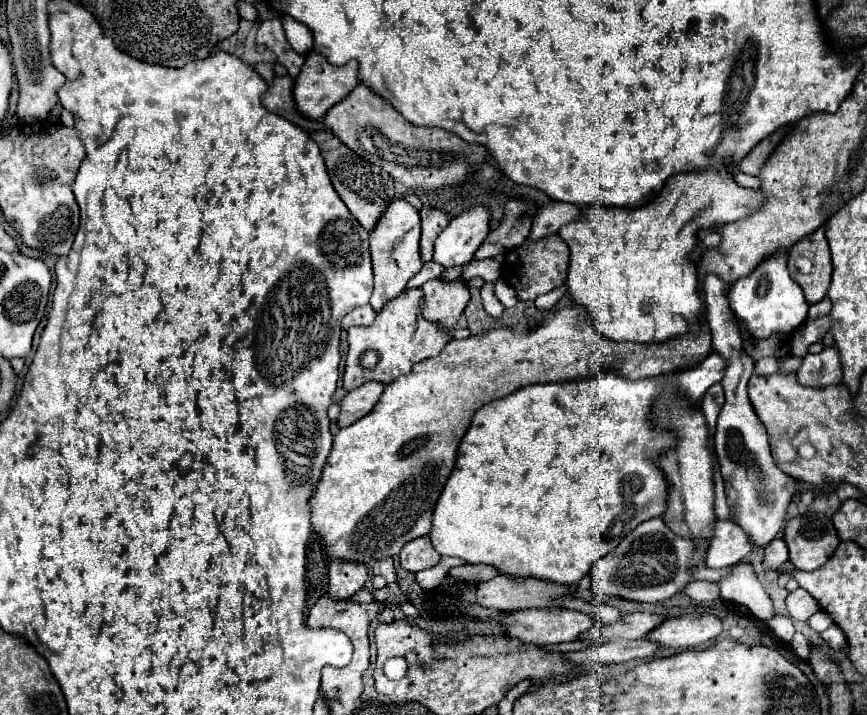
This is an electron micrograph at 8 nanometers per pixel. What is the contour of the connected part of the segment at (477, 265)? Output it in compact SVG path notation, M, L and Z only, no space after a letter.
M484 259L484 261L472 261L466 271L464 271L464 279L472 279L472 277L482 277L484 283L494 283L500 279L500 263L494 259Z

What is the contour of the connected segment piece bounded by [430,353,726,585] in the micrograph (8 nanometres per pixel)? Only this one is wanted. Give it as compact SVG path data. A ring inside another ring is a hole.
M710 353L706 357L706 361L702 361L702 365L696 365L694 369L688 369L686 373L678 373L678 375L670 375L670 377L650 377L650 379L640 379L640 381L628 381L616 373L604 373L600 377L592 377L592 379L582 379L582 381L574 381L574 383L542 383L542 385L528 385L526 389L518 389L518 393L510 393L510 397L502 397L498 401L492 401L490 405L484 405L482 409L478 409L478 413L474 413L470 429L466 431L460 447L458 447L458 457L456 457L456 465L436 501L434 507L434 515L432 515L432 529L430 529L430 541L432 547L440 553L440 555L450 555L450 557L460 557L466 559L468 563L484 563L484 565L492 565L498 569L500 575L508 575L512 579L546 579L546 581L556 581L556 583L566 583L566 585L574 585L578 583L586 573L590 573L592 565L608 555L632 529L636 529L642 521L652 519L652 517L660 517L666 509L666 479L660 473L658 465L654 463L654 459L658 455L662 455L666 449L676 445L676 437L668 431L660 431L654 427L654 423L650 421L650 409L664 385L664 389L672 389L672 391L682 391L686 393L690 399L698 401L702 399L702 395L708 391L708 387L712 387L716 381L722 379L722 373L726 369L726 361L722 361L722 355L718 353Z

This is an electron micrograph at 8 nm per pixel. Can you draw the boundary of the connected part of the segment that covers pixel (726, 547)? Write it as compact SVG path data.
M718 521L714 539L706 555L706 565L712 569L740 563L752 551L750 537L732 521Z

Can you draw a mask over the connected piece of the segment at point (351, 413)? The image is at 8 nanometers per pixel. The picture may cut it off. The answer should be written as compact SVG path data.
M370 381L360 385L358 389L348 391L348 395L340 401L340 415L336 421L338 427L348 427L360 421L360 417L368 415L378 403L382 391L384 391L384 385L378 381Z

